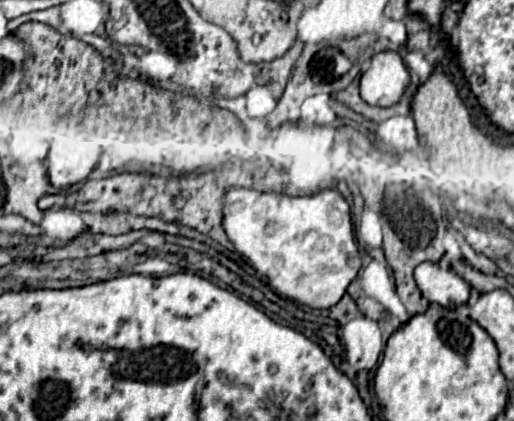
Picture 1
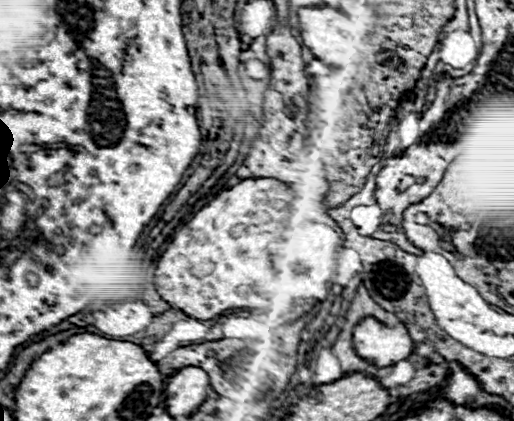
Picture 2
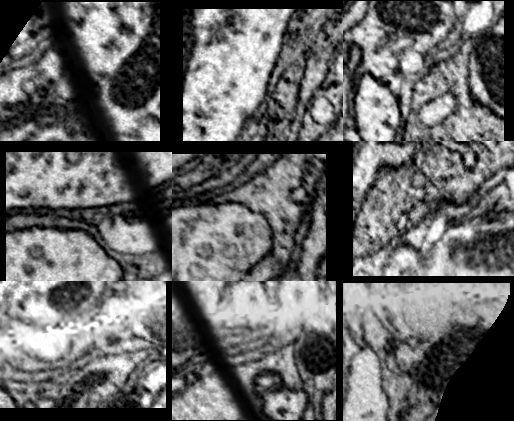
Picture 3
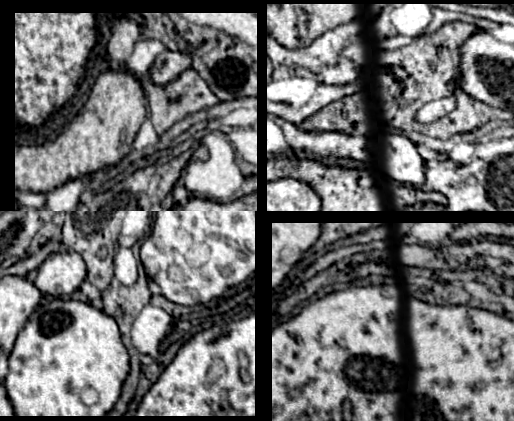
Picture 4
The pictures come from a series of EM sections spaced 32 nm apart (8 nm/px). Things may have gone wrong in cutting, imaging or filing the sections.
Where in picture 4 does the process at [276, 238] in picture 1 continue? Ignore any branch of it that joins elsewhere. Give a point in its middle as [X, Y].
[208, 238]

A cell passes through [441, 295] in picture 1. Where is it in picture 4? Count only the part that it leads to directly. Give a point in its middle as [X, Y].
[62, 272]

